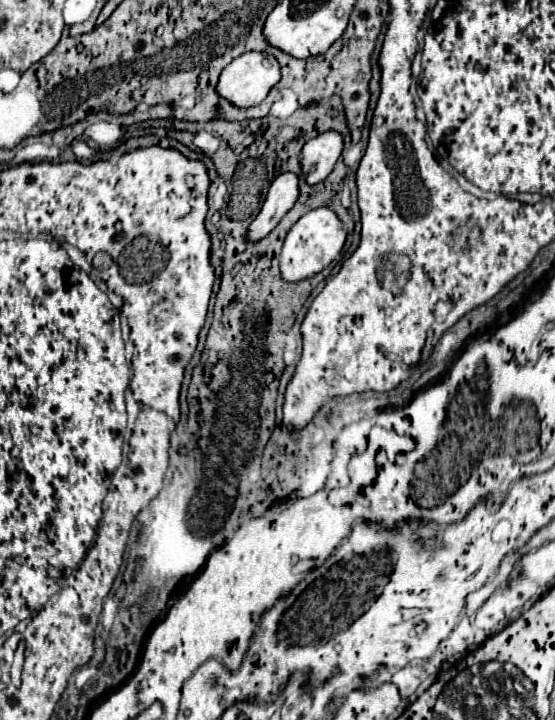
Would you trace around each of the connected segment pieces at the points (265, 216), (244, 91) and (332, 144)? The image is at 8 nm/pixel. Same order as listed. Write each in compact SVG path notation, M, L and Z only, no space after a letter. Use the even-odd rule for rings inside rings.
M291 172L277 176L269 188L267 200L259 216L249 226L249 240L255 242L267 236L279 224L279 220L295 206L297 198L299 198L299 176Z
M245 52L221 72L217 92L237 108L249 108L261 104L279 80L281 66L275 56Z
M327 130L319 134L317 138L309 140L303 146L303 174L307 176L307 184L315 186L321 180L325 180L331 170L335 168L335 162L339 160L343 152L343 136L337 130Z

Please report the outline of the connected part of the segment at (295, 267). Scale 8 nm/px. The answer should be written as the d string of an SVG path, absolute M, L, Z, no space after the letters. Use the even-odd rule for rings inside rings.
M315 208L307 212L287 234L283 252L279 256L281 276L285 280L303 280L311 274L321 272L325 266L329 266L341 252L343 244L347 240L347 230L343 228L343 222L331 208Z

